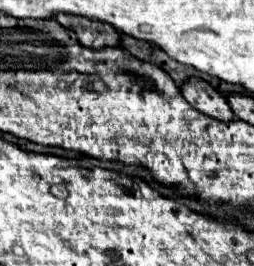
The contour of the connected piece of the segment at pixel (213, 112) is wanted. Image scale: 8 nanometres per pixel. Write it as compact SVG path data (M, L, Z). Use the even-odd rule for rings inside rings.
M192 78L182 86L182 94L188 100L188 104L202 114L208 114L210 118L216 118L220 122L232 122L236 116L232 114L226 98L218 94L208 82Z

